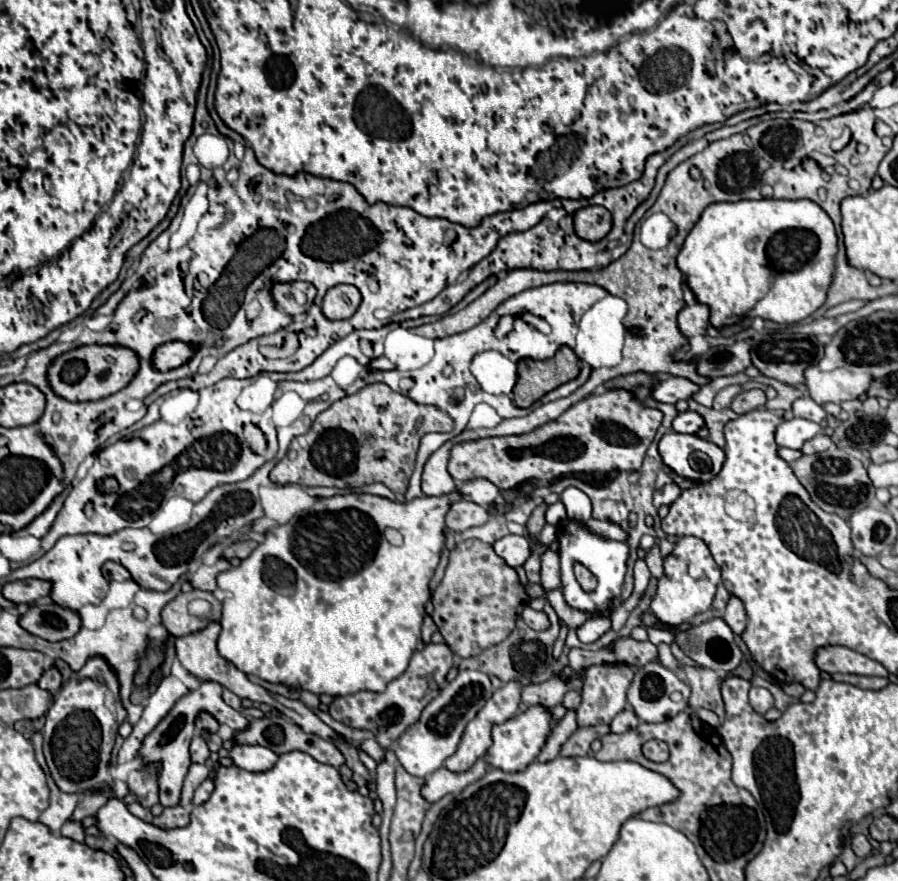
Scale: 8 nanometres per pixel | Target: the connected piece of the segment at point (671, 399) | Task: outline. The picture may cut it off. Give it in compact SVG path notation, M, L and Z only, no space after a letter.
M664 377L652 385L652 399L660 403L676 403L680 399L690 399L698 391L698 385L682 377Z

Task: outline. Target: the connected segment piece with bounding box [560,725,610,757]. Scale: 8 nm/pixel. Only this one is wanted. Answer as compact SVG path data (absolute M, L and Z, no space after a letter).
M596 725L596 727L584 727L584 729L576 729L574 735L562 745L560 755L562 757L578 757L578 755L588 755L590 751L590 743L594 739L600 739L602 735L610 733L610 727L606 725Z

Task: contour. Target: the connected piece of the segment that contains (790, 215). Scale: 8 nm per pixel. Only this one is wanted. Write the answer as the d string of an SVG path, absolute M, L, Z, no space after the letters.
M758 199L758 201L736 201L736 203L712 203L704 209L700 221L694 225L690 235L684 241L684 247L678 255L678 267L686 275L686 281L690 289L694 291L696 299L700 303L706 303L710 309L710 325L712 327L724 327L724 325L734 325L740 317L762 317L770 319L774 323L798 323L806 317L810 317L824 301L826 293L832 285L832 273L834 273L834 259L838 253L838 237L832 219L828 213L814 201L810 199L800 199L800 201L778 201L778 199Z

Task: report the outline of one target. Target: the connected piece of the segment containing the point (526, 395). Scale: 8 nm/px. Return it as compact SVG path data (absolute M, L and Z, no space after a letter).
M560 347L552 359L518 361L518 381L514 387L514 403L530 407L548 391L574 379L580 373L578 357L570 347Z

